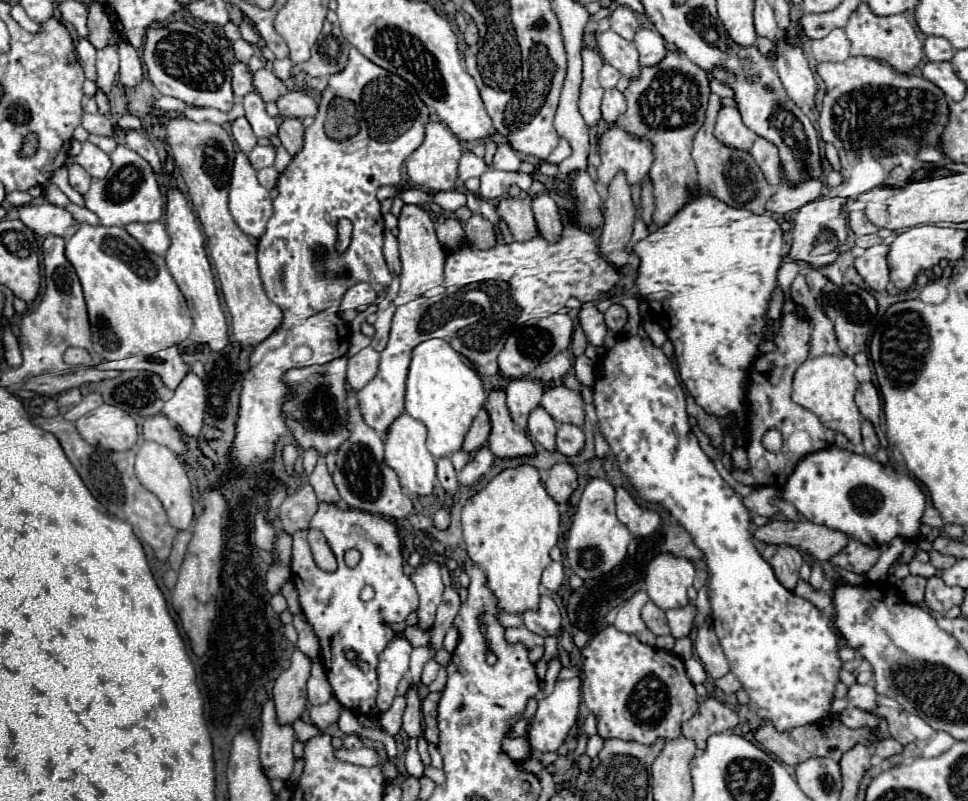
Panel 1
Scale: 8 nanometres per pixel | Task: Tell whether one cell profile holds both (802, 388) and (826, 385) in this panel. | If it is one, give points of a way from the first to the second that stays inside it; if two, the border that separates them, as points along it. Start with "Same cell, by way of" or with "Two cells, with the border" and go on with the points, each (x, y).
Same cell, by way of (814, 386)

